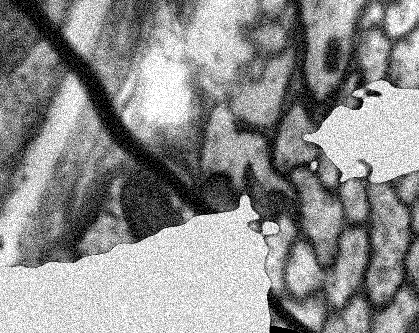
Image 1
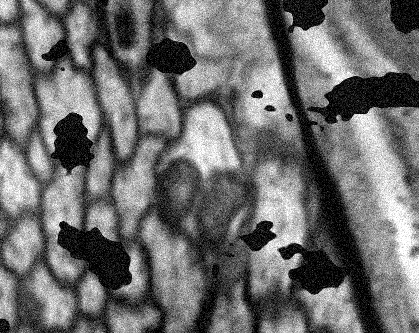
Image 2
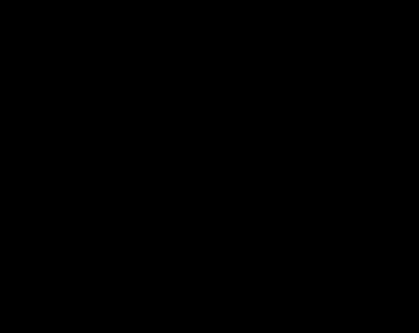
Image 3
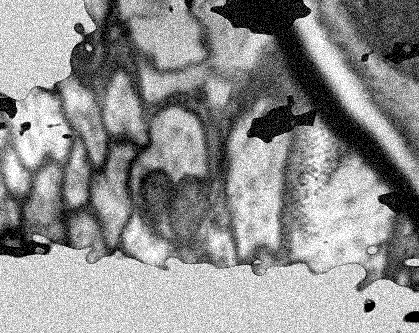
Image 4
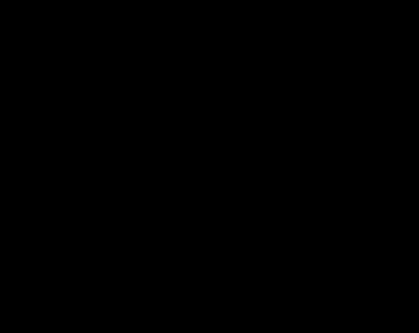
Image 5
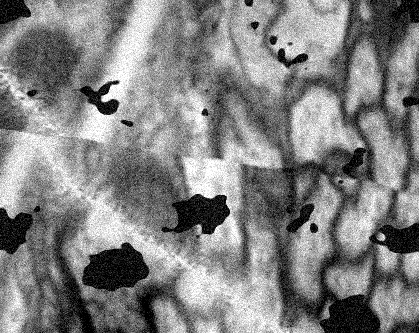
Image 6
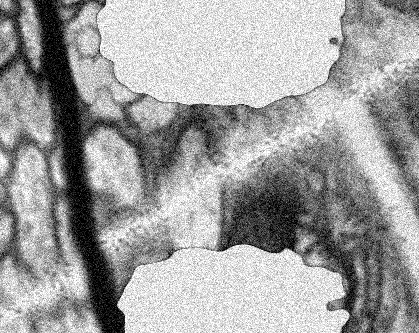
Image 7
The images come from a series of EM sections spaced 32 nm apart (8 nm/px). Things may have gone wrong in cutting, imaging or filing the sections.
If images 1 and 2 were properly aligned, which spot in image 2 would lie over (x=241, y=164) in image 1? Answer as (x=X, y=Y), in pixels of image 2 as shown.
(x=200, y=166)

